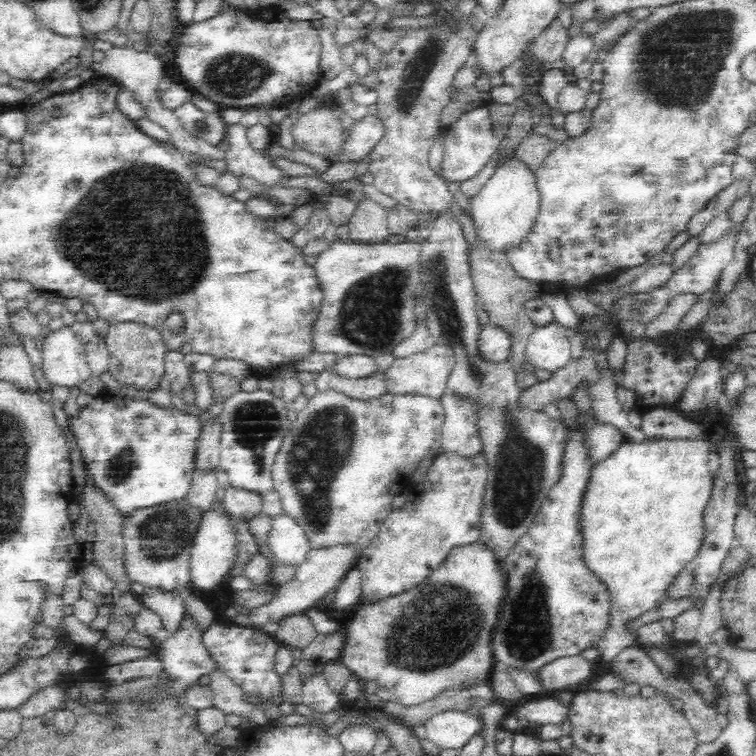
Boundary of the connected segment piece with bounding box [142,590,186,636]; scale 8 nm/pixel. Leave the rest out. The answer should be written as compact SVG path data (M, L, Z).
M151 590L142 600L145 606L154 609L162 617L163 628L170 636L180 630L186 611L173 591Z

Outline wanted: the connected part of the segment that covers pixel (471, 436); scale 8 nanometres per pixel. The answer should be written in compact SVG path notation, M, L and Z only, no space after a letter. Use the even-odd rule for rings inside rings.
M447 392L441 397L446 410L446 421L441 429L441 454L460 458L479 456L480 439L476 431L474 405L456 401L454 394Z

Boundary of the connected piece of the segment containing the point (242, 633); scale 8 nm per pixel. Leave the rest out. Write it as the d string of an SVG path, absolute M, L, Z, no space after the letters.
M214 623L204 634L203 644L216 668L247 697L277 701L282 696L282 675L276 671L275 652L278 640L261 628Z

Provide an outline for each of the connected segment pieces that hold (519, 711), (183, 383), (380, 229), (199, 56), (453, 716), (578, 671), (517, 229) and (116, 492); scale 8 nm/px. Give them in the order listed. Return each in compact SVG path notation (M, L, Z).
M542 698L514 708L514 716L518 719L526 718L528 722L536 722L536 724L561 725L569 719L569 707L554 698Z
M167 351L165 363L165 378L170 382L168 391L180 398L184 392L197 392L197 386L192 381L192 370L183 360L183 354L178 351Z
M366 199L359 203L356 212L347 222L350 242L362 246L378 246L386 243L389 235L387 223L387 211L374 201Z
M230 5L230 10L223 14L185 25L177 34L176 50L174 50L174 72L183 80L188 88L194 88L198 94L208 101L226 106L266 106L286 105L288 100L298 93L301 84L318 83L322 78L321 48L322 40L314 24L308 20L290 20L279 18L261 21L246 17L245 12Z
M450 709L431 716L423 725L425 738L443 751L462 749L481 728L479 718L468 715L466 711Z
M582 655L557 658L539 669L544 690L564 690L568 686L588 682L592 676L592 663Z
M510 156L474 194L469 212L474 219L476 232L482 241L492 249L505 250L505 246L515 243L532 226L539 205L536 171L531 164L516 156Z
M110 395L96 396L92 404L78 408L74 416L68 416L67 429L64 432L72 449L78 447L85 466L85 474L91 480L93 488L122 515L132 517L138 510L168 505L182 501L190 488L193 474L193 458L196 440L200 434L202 418L184 412L160 411L160 408L143 401L128 400L119 408Z

